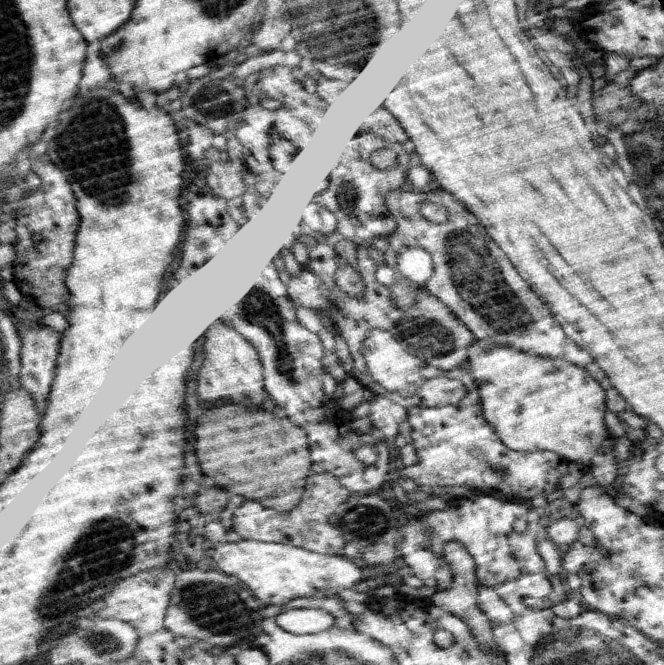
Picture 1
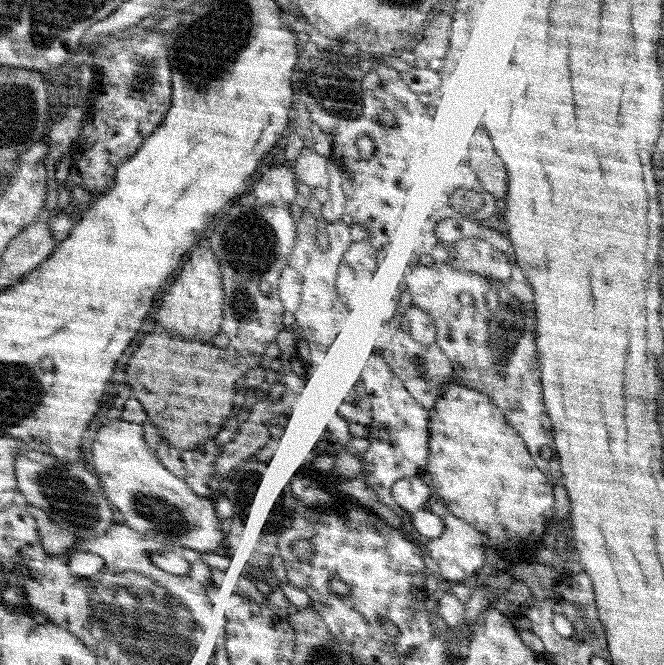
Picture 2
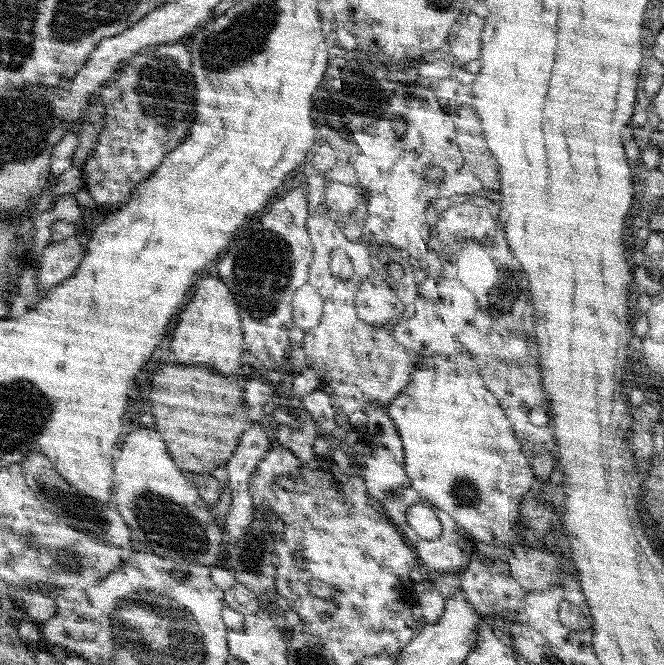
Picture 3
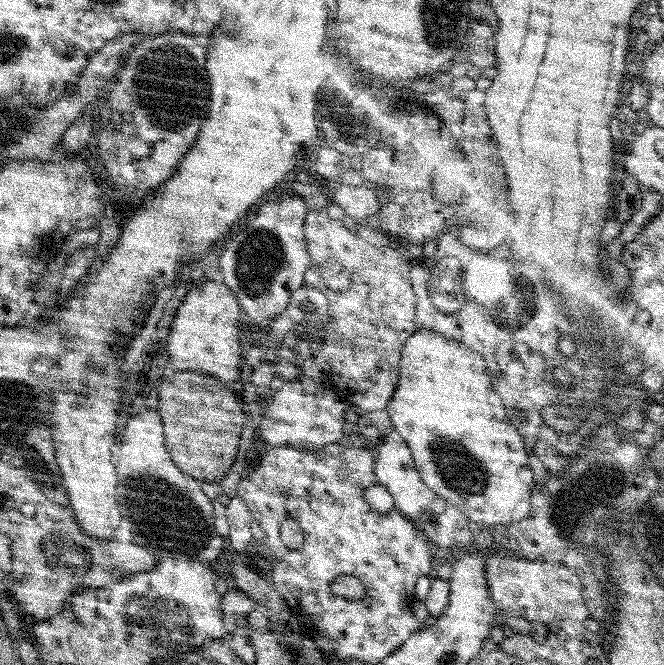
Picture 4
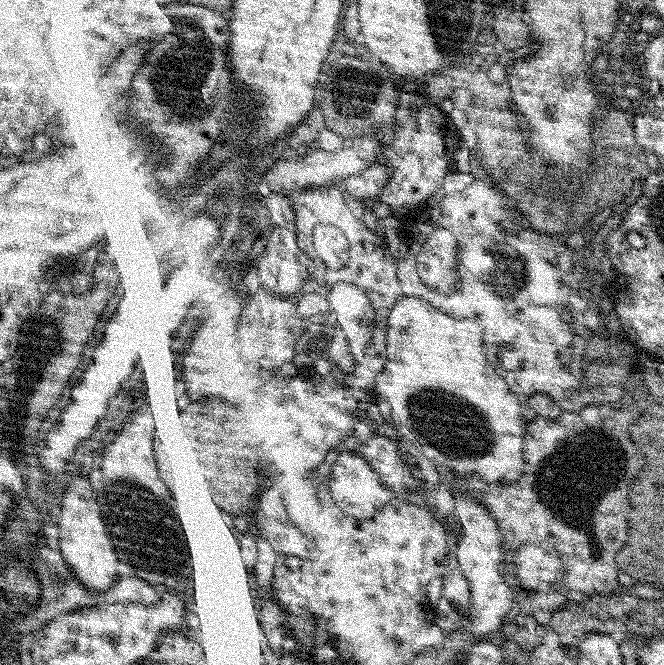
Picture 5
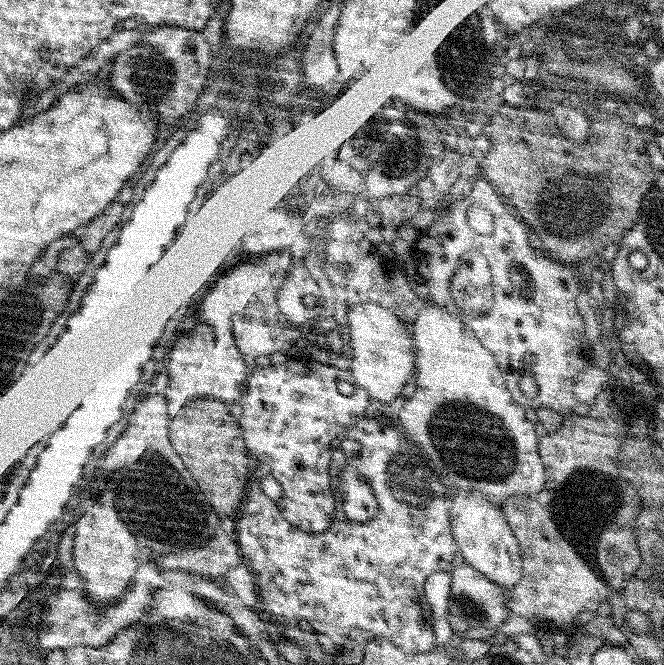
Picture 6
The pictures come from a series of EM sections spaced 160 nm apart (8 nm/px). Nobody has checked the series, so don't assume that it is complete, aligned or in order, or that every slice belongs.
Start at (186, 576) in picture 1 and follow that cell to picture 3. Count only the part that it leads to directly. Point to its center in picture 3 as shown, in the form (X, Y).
(75, 509)

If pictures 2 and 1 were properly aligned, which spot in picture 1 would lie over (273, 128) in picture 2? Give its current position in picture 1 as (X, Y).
(183, 169)

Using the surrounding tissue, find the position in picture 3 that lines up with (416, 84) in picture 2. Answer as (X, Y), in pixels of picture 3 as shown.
(434, 82)

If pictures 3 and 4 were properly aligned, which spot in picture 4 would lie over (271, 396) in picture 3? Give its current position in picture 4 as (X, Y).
(275, 390)

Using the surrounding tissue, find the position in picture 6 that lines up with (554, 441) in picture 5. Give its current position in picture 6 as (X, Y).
(564, 470)

